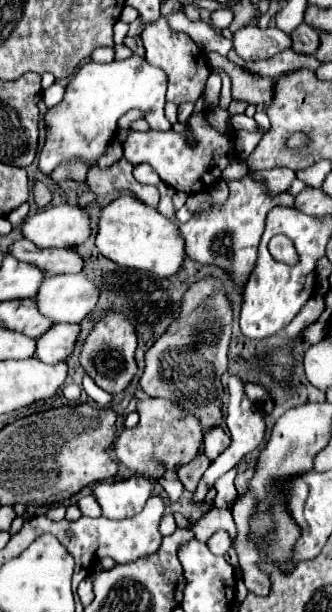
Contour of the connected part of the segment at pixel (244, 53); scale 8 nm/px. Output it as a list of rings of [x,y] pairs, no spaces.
[[[246,26],[234,34],[234,50],[244,60],[264,60],[290,48],[290,38],[278,28]]]

